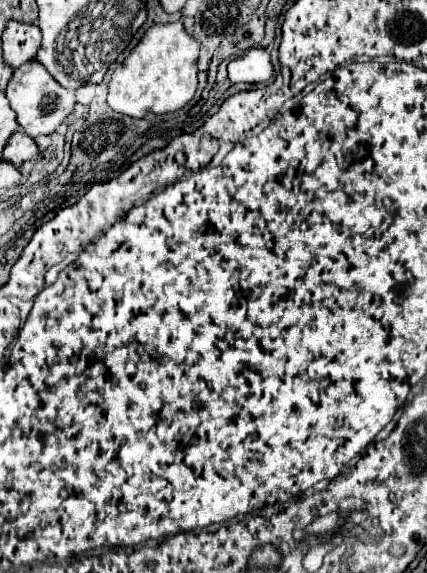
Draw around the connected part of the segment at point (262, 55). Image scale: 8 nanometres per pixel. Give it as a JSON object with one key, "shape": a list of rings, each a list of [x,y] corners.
{"shape":[[[248,49],[228,63],[228,79],[236,83],[264,83],[272,77],[268,49]]]}

